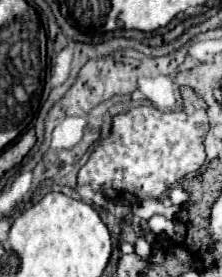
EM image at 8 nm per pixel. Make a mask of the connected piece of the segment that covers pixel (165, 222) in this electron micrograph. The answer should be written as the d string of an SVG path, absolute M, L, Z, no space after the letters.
M151 216L149 218L149 228L153 230L153 234L173 234L173 222L165 216Z

